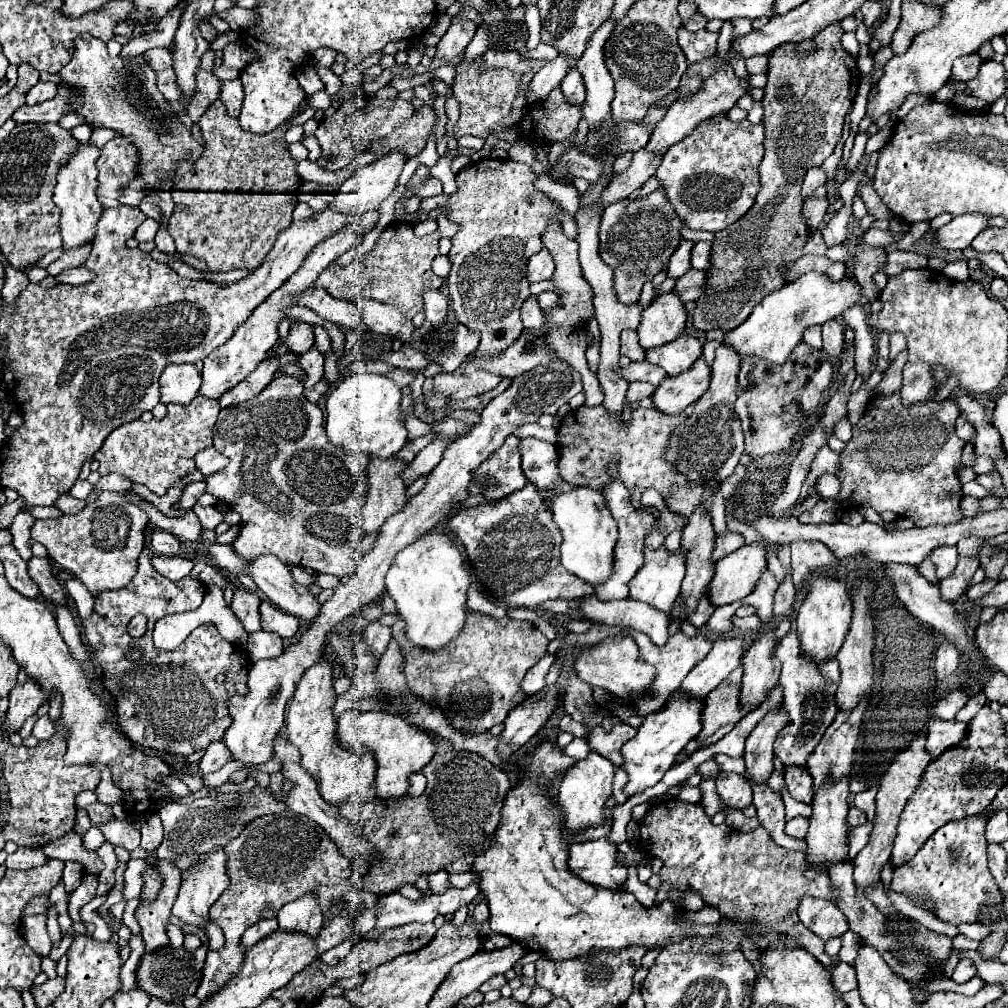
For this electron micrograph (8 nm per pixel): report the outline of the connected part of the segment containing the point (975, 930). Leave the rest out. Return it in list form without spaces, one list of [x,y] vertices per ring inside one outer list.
[[[962,923],[962,925],[958,925],[958,929],[960,929],[960,933],[964,933],[968,939],[974,939],[974,941],[980,941],[980,939],[984,939],[984,935],[988,933],[988,927],[984,927],[982,923]]]

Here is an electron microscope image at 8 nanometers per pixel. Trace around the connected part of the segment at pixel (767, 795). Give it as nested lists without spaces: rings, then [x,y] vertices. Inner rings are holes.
[[[752,785],[753,805],[756,805],[758,813],[756,817],[760,819],[760,825],[768,829],[772,839],[780,843],[786,849],[796,849],[804,851],[804,841],[796,841],[784,833],[784,801],[770,791],[766,785]]]

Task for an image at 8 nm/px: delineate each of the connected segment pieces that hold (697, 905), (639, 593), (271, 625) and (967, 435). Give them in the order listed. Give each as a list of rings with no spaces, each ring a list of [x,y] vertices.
[[[686,891],[680,901],[684,901],[684,909],[686,911],[700,911],[700,909],[706,907],[704,899],[698,893],[694,893],[694,891]]]
[[[664,547],[644,551],[644,565],[630,581],[630,597],[672,613],[684,579],[684,551],[668,553]]]
[[[262,601],[260,605],[260,619],[262,619],[262,629],[274,631],[284,639],[292,637],[298,631],[298,619],[280,611],[276,605],[268,601]]]
[[[958,417],[958,423],[956,423],[956,435],[958,435],[964,443],[970,443],[970,441],[972,441],[972,437],[974,437],[972,425],[970,425],[964,417]]]

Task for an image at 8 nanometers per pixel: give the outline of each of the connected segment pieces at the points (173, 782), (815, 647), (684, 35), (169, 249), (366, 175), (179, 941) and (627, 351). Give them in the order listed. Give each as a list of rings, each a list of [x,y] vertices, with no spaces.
[[[167,777],[162,779],[162,781],[164,781],[170,791],[177,796],[185,797],[191,795],[191,792],[188,790],[188,787],[177,777]]]
[[[826,577],[814,579],[810,583],[810,591],[808,591],[804,603],[800,605],[798,619],[796,619],[796,623],[798,623],[796,631],[798,631],[800,649],[802,649],[804,657],[814,663],[834,659],[846,639],[846,633],[850,629],[850,621],[852,621],[852,601],[846,593],[844,583],[834,581],[834,579],[826,579]]]
[[[684,25],[678,29],[678,45],[682,47],[688,63],[696,63],[704,57],[714,55],[716,39],[718,39],[718,33],[710,33],[706,29],[700,29],[696,33],[688,31]]]
[[[158,229],[158,233],[156,233],[156,237],[154,237],[154,243],[156,243],[156,247],[160,249],[160,251],[164,251],[164,253],[174,253],[174,243],[172,243],[172,237],[166,233],[166,229]]]
[[[394,151],[372,165],[356,171],[340,185],[340,193],[330,203],[332,211],[344,215],[362,215],[374,211],[396,187],[396,177],[388,177],[388,167],[404,167],[404,153]]]
[[[169,923],[167,927],[167,935],[170,939],[170,946],[177,950],[183,946],[184,933],[182,929],[174,924]]]
[[[634,329],[622,331],[622,347],[620,353],[626,355],[630,361],[644,361],[644,349],[638,343],[638,335]]]

